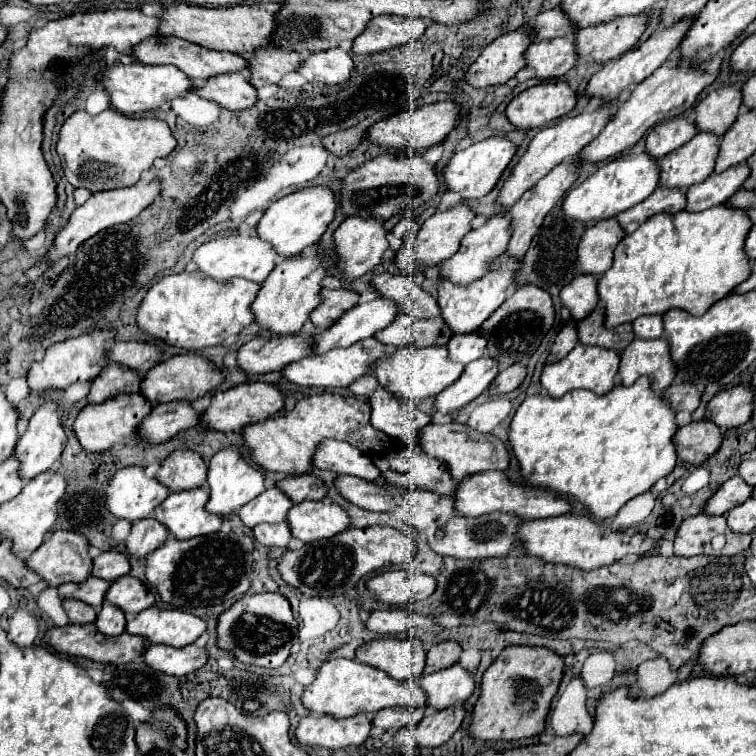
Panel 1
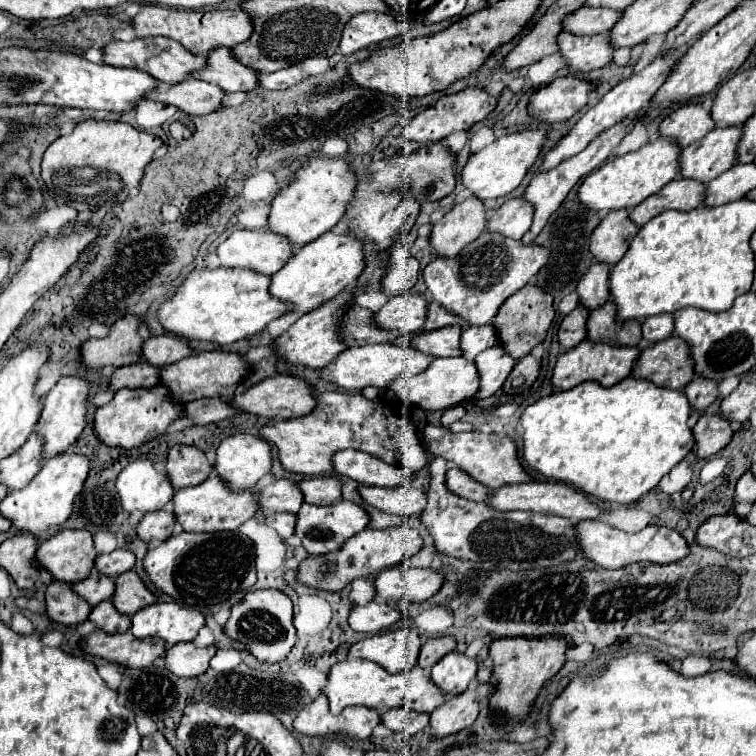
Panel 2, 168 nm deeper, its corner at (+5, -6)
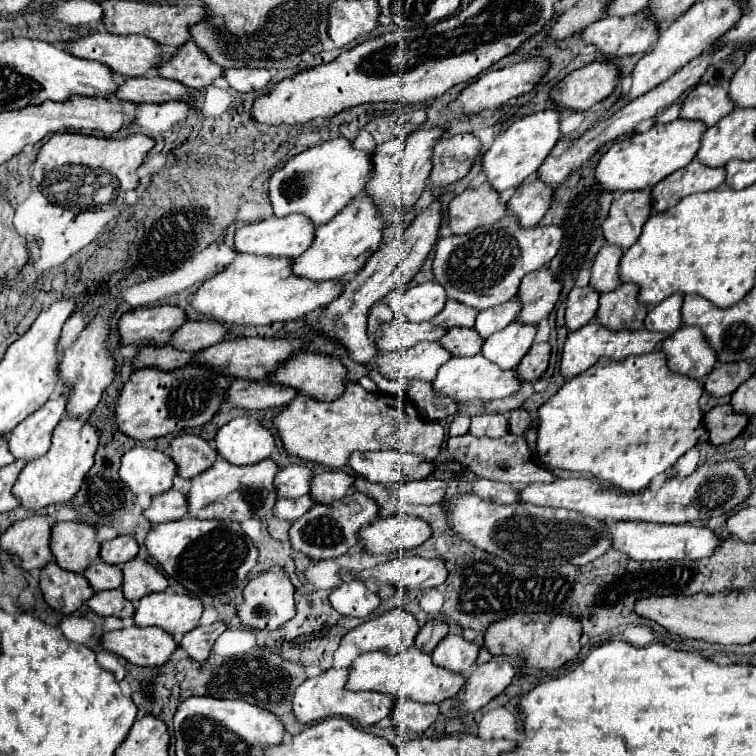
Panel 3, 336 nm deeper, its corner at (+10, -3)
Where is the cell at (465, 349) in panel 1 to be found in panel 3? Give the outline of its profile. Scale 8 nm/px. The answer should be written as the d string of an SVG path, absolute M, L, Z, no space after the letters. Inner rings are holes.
M506 301L502 305L498 305L498 307L480 311L478 317L476 317L476 323L474 323L474 331L482 339L488 339L496 331L502 331L504 327L508 327L516 319L518 311L520 311L520 303L518 301Z

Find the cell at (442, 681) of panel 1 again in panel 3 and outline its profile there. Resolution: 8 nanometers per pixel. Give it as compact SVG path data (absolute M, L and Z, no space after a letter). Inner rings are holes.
M450 633L434 649L432 661L438 667L444 667L448 671L466 675L470 671L470 667L474 665L476 657L478 657L478 651L480 651L480 647L476 643L464 641L460 635Z

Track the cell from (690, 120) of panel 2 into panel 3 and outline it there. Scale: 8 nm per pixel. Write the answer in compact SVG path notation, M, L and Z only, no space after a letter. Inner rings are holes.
M696 85L688 91L688 95L682 101L680 119L702 121L706 127L712 127L732 109L734 105L728 99L726 89L712 85Z

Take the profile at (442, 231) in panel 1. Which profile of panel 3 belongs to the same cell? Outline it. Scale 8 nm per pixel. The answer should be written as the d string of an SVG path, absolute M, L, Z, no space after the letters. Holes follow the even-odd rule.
M482 183L478 189L466 189L450 201L450 205L448 205L448 227L450 227L452 235L466 235L466 233L474 231L476 227L490 225L490 223L502 219L504 215L506 215L506 207L504 207L504 203L500 203L498 193L488 183Z

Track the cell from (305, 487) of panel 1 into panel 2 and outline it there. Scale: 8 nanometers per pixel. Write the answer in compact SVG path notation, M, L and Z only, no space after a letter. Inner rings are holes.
M315 476L305 478L299 484L305 502L315 506L327 506L341 500L341 480L337 476Z

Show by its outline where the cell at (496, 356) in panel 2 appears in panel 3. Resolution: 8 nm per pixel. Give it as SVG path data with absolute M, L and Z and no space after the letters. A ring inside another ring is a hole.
M510 323L504 331L498 331L484 341L482 355L504 371L514 369L526 355L526 351L532 347L534 335L536 335L534 325Z

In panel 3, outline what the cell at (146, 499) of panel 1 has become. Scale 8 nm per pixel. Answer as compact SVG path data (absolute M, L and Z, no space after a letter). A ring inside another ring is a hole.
M134 447L122 455L120 479L134 495L162 495L172 487L174 475L176 465L162 451Z

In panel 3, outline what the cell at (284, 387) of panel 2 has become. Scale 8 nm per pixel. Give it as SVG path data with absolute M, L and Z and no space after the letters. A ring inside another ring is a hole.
M300 353L286 359L270 375L272 385L292 387L296 393L318 401L332 401L342 393L344 367L334 357Z

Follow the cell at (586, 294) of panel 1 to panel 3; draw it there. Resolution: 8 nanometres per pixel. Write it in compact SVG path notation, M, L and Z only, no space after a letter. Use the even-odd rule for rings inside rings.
M606 245L598 251L592 265L592 275L590 275L590 287L594 291L608 293L620 285L620 279L618 279L620 257L622 257L622 249L616 245Z

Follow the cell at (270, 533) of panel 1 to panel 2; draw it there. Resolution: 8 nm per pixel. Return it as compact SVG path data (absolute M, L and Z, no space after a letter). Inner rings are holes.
M271 514L267 516L267 524L277 530L281 538L289 538L295 532L295 514Z

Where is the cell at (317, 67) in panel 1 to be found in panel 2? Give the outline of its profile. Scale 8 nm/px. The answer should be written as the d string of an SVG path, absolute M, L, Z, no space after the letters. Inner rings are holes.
M295 66L283 68L279 72L271 72L271 74L259 74L257 82L261 88L265 90L283 90L289 86L295 86L299 80L303 80L307 74Z

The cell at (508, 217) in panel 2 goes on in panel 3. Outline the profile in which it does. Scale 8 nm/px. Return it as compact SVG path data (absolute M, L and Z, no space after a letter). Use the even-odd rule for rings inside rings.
M534 179L530 185L518 185L512 199L506 203L506 209L516 217L518 225L528 229L538 225L546 207L550 207L552 191L540 179Z

